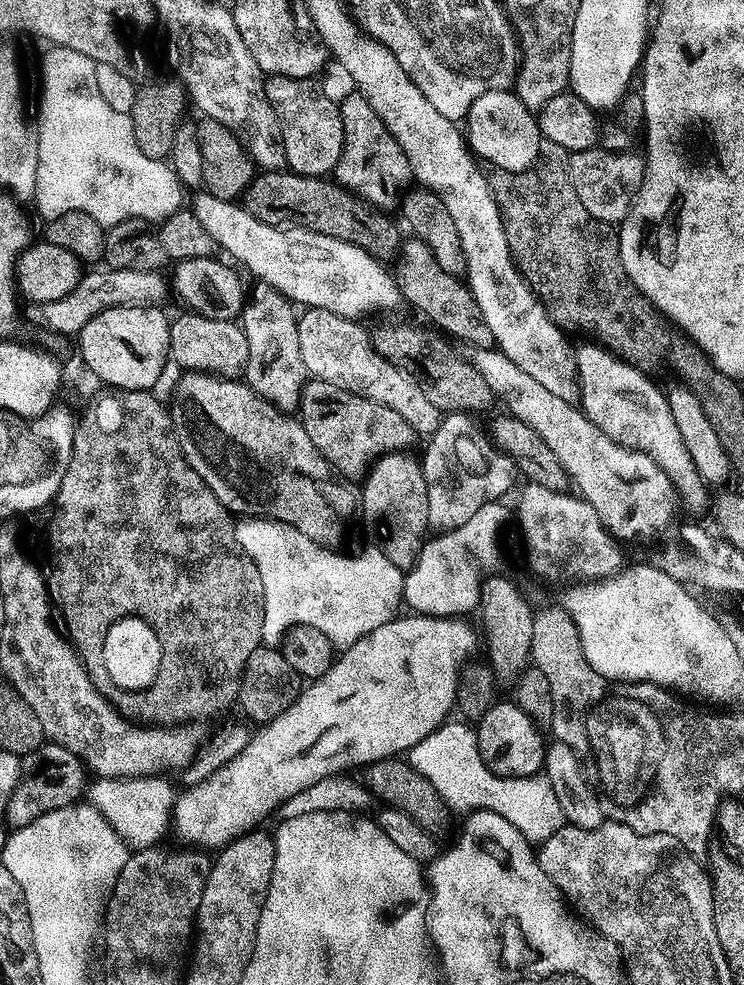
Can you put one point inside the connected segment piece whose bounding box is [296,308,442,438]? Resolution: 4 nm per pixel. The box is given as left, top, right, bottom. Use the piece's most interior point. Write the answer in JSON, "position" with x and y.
{"position":[334,349]}

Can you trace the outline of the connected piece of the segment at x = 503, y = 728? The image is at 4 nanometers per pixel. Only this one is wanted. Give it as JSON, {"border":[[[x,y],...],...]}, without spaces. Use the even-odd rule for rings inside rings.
{"border":[[[511,699],[503,700],[492,704],[490,710],[475,725],[475,751],[496,776],[537,775],[544,766],[545,733]]]}

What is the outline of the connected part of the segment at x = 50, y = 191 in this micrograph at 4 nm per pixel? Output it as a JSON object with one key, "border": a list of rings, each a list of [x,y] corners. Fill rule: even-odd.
{"border":[[[47,49],[44,65],[40,68],[40,120],[36,124],[38,138],[38,178],[34,207],[40,211],[41,221],[47,222],[67,212],[90,214],[94,222],[110,229],[125,222],[161,222],[182,208],[182,185],[164,160],[146,158],[135,144],[134,126],[129,114],[118,114],[98,94],[96,65],[78,50]],[[72,172],[85,172],[88,176],[108,175],[112,179],[112,192],[72,192]]]}

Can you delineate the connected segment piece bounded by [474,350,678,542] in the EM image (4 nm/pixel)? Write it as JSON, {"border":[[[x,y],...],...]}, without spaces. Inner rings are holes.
{"border":[[[484,350],[477,356],[480,357],[475,357],[474,363],[479,368],[482,378],[490,386],[490,390],[497,397],[508,396],[512,392],[512,396],[508,396],[504,400],[505,406],[509,408],[508,412],[517,420],[526,422],[526,426],[530,426],[530,430],[534,430],[538,434],[538,438],[542,438],[542,442],[546,442],[546,446],[550,446],[550,450],[554,450],[554,458],[558,458],[558,462],[562,462],[568,479],[574,485],[580,499],[590,502],[590,506],[594,506],[602,526],[611,534],[613,540],[626,542],[631,536],[651,536],[653,532],[659,532],[665,524],[668,524],[669,517],[677,514],[678,493],[676,487],[650,457],[634,451],[633,448],[622,446],[606,434],[602,434],[602,430],[598,430],[598,426],[594,426],[594,422],[590,422],[590,418],[585,416],[575,403],[558,398],[558,394],[550,394],[550,390],[546,390],[546,386],[534,382],[534,378],[530,378],[530,374],[526,374],[526,370],[514,366],[514,362],[510,362],[510,358],[506,358],[504,352]]]}

